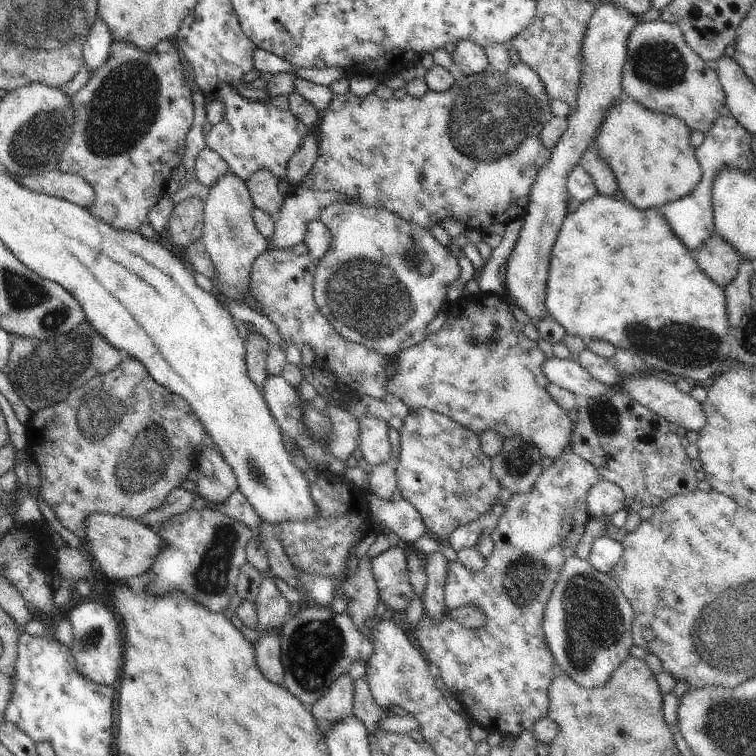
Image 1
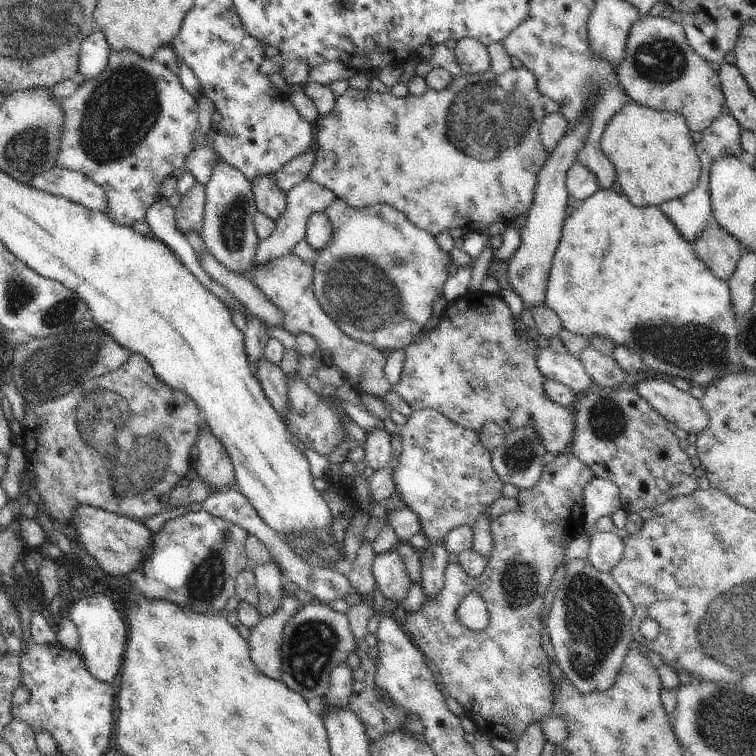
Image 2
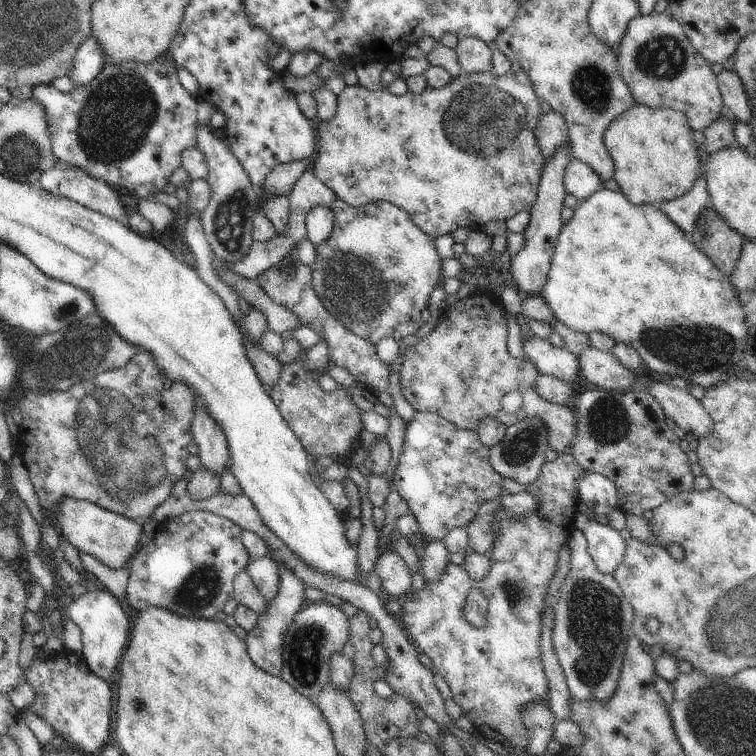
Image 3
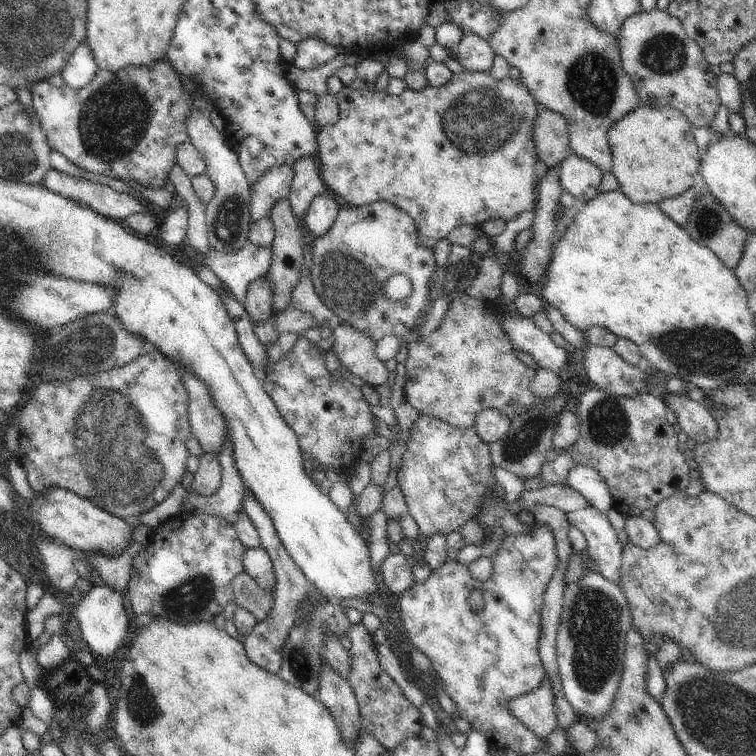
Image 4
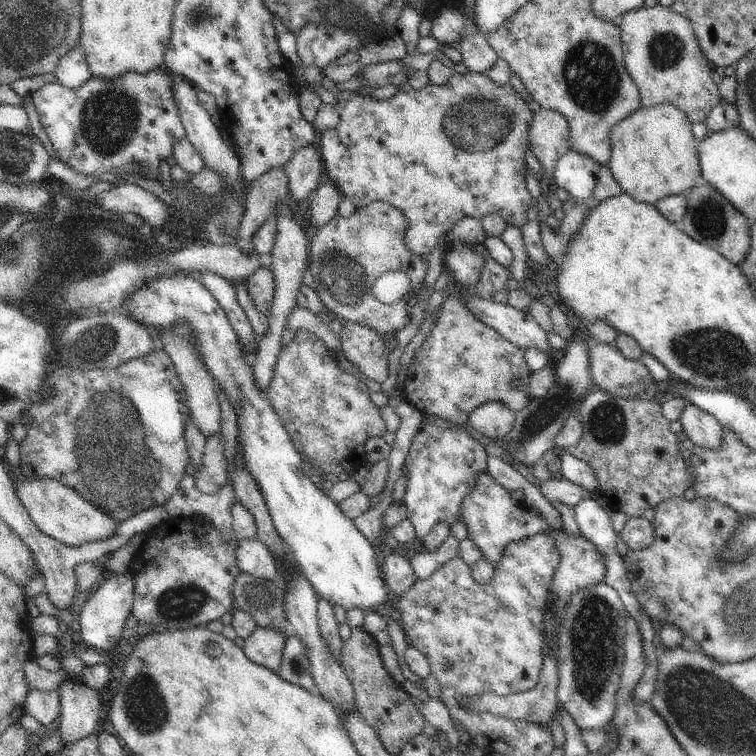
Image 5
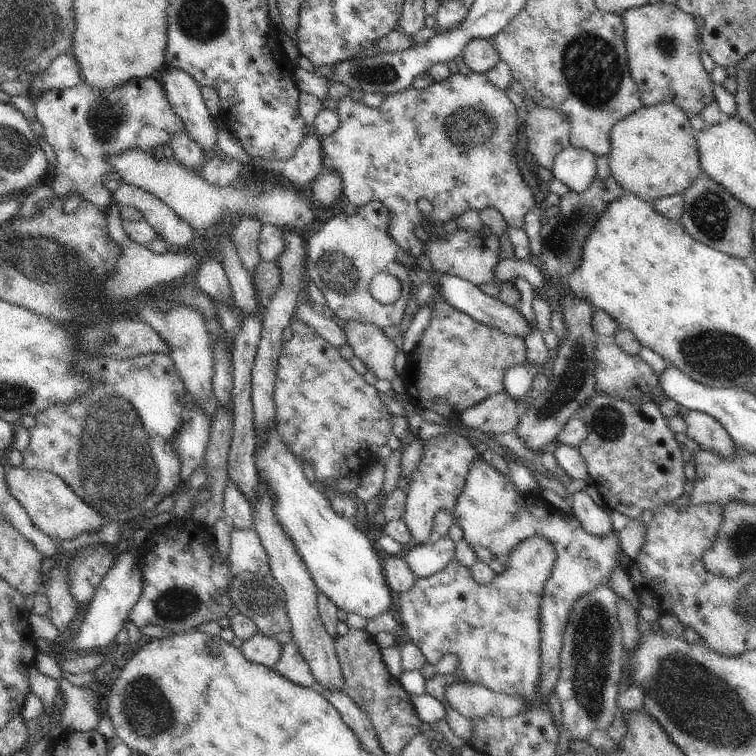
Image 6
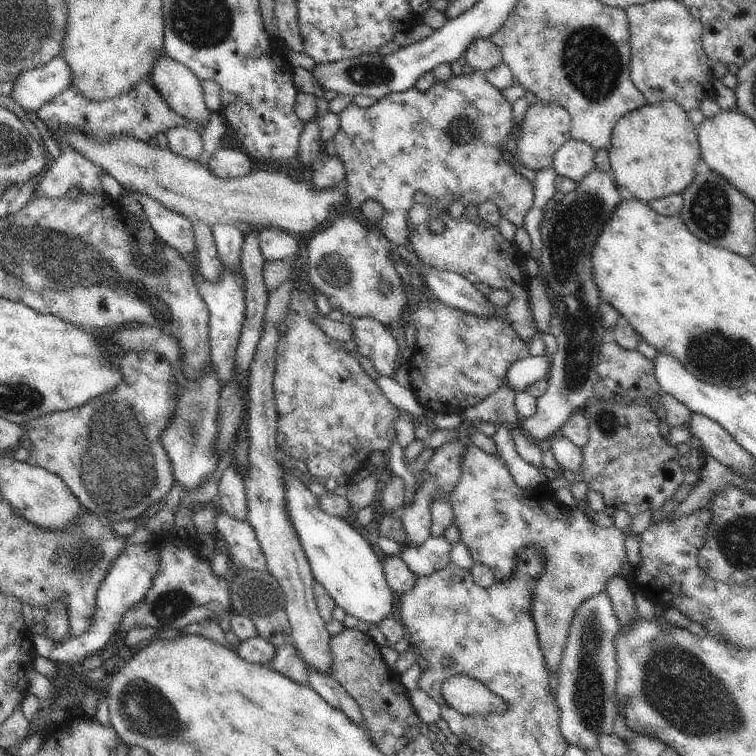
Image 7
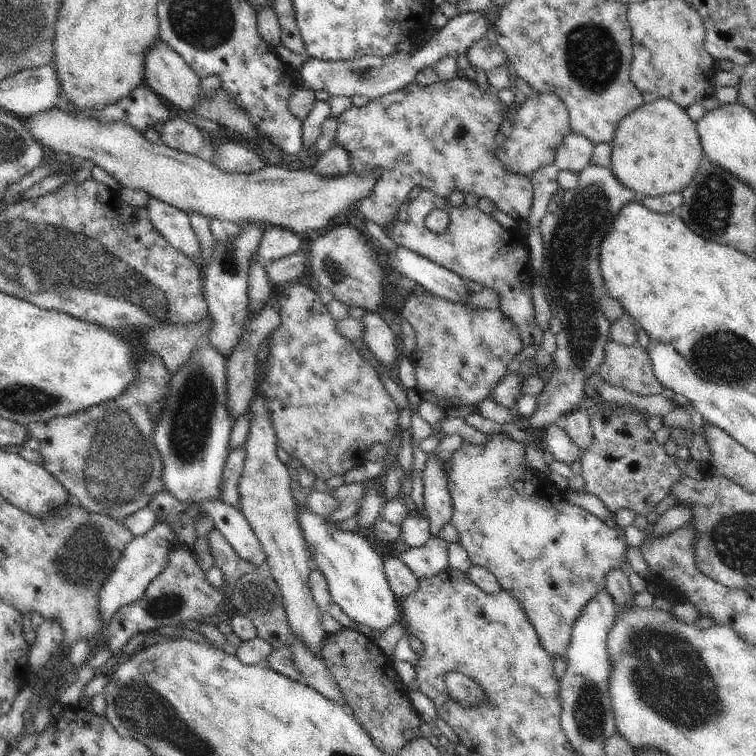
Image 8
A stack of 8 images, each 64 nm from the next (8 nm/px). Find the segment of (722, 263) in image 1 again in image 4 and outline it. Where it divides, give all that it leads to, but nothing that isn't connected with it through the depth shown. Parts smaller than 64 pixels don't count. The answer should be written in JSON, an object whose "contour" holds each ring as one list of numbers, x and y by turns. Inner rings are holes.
{"contour":[[708,191,703,192,703,196,694,205,690,220,684,228,692,236,694,242,707,246,730,270,738,266,750,235,745,228,738,226,726,208,718,203]]}

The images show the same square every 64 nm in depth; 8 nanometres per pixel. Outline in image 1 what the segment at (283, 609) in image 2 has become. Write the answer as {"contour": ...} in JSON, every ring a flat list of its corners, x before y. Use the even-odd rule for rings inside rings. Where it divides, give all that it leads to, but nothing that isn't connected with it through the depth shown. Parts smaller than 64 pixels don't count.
{"contour":[[261,633,259,641,254,644,258,666,266,680,282,686,285,684,285,672,281,661,280,633]]}

